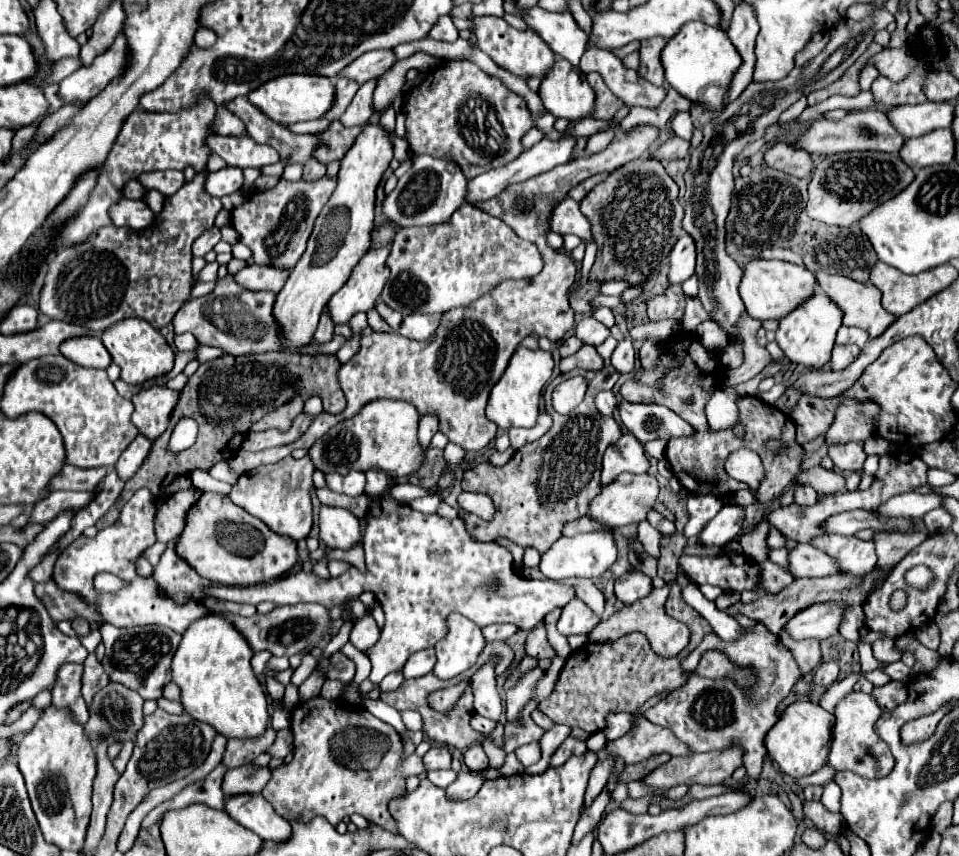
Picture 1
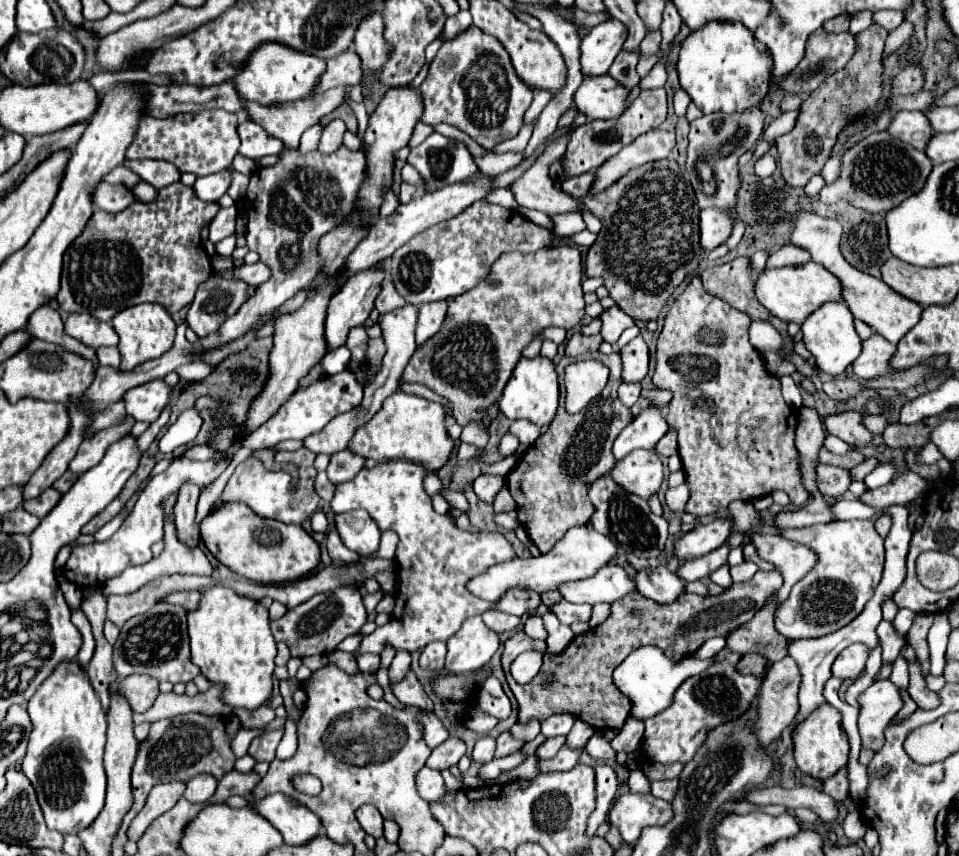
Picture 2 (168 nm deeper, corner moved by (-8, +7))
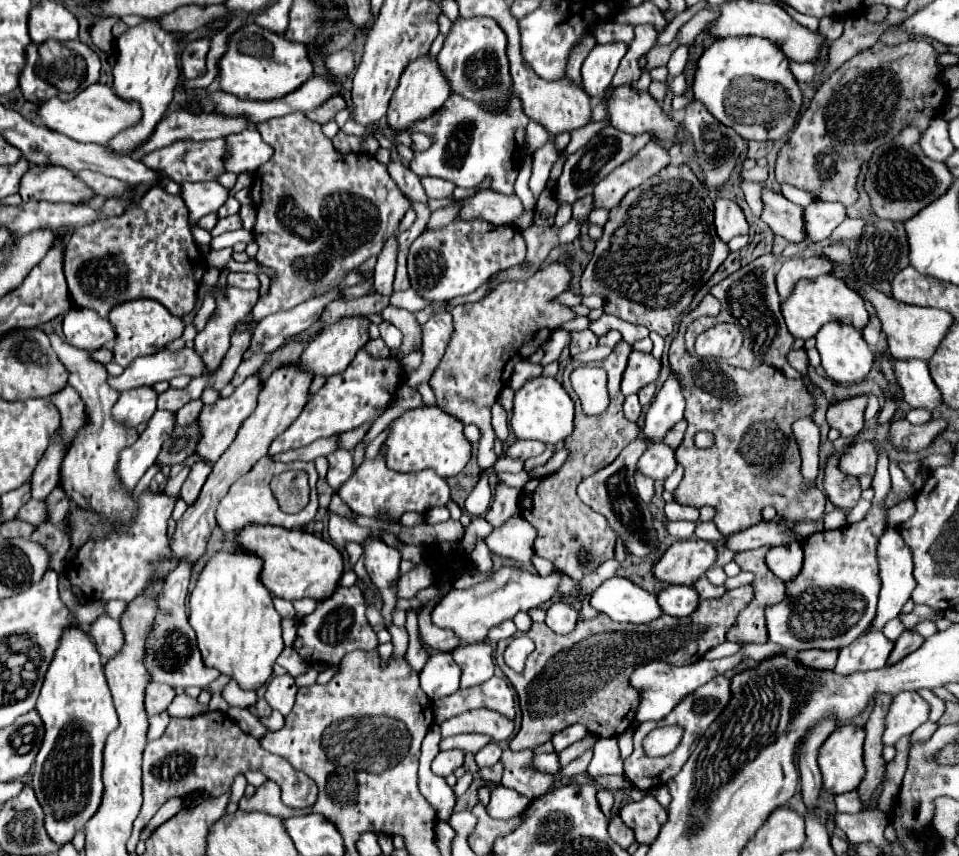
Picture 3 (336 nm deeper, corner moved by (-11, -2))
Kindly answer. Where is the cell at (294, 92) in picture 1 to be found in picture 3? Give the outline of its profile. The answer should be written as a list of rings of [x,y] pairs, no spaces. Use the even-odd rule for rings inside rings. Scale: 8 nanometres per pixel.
[[[246,23],[228,37],[228,51],[218,61],[220,89],[248,101],[272,101],[298,89],[312,77],[312,63],[304,45],[268,31],[256,23]]]

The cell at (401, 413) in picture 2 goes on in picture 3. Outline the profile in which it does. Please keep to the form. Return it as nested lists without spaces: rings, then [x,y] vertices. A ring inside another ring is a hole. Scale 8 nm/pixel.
[[[440,407],[410,409],[402,417],[394,419],[386,445],[388,445],[386,461],[390,469],[396,471],[432,469],[444,479],[458,475],[472,457],[472,445],[464,437],[464,425],[456,417],[444,413]]]

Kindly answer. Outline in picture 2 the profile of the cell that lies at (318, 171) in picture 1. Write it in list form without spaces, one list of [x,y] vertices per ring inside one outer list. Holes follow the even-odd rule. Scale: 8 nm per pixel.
[[[333,120],[325,130],[323,130],[323,136],[321,136],[321,144],[319,144],[319,152],[321,154],[329,154],[329,152],[335,152],[341,142],[343,142],[343,134],[345,134],[345,124],[341,120]]]

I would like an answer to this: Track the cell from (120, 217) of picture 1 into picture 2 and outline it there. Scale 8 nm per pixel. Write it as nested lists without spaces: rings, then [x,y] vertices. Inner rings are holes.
[[[101,182],[93,194],[93,204],[105,212],[121,212],[123,208],[127,208],[129,204],[137,202],[137,198],[133,198],[133,192],[129,188],[121,188],[121,186],[113,186],[107,182]]]

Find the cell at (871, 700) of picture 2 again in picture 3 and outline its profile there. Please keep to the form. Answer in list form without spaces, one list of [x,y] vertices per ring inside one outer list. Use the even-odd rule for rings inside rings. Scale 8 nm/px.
[[[918,691],[898,693],[886,717],[884,745],[894,745],[900,737],[912,735],[922,723],[928,721],[928,715],[930,705],[918,695]]]

